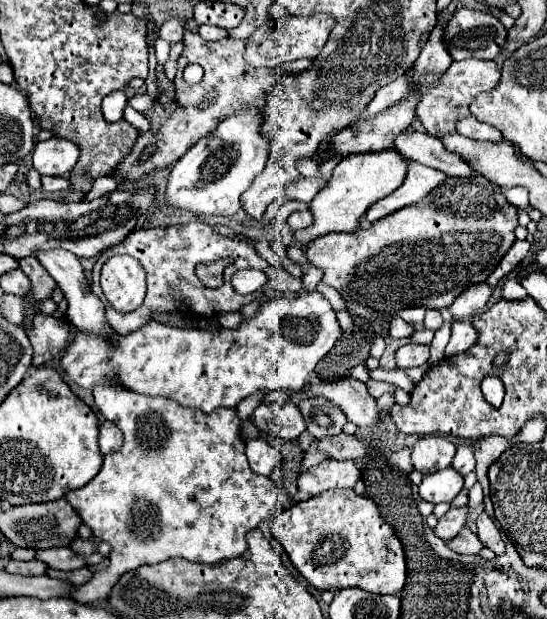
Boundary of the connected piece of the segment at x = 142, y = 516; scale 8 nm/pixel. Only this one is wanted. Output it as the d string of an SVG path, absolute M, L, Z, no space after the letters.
M117 377L101 379L93 387L93 397L101 415L123 431L125 443L117 453L105 455L101 471L93 481L65 495L81 521L93 529L93 535L113 547L109 567L95 571L91 581L77 587L71 597L79 603L107 599L109 591L125 571L171 557L183 557L195 563L219 563L223 559L239 557L247 549L247 531L255 529L277 505L279 489L269 477L261 477L249 469L237 409L221 407L213 413L201 413L199 409L183 407L169 397L143 395L125 389Z

